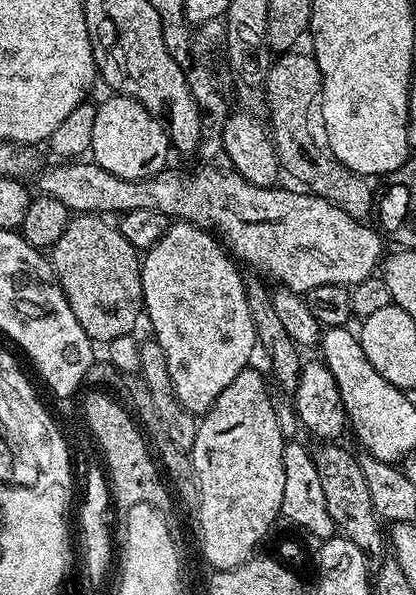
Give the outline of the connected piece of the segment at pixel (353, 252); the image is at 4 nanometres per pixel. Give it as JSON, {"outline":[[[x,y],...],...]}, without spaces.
{"outline":[[[93,163],[54,164],[58,165],[44,170],[39,175],[37,192],[55,197],[75,214],[121,215],[128,211],[147,209],[163,213],[167,219],[189,221],[192,225],[213,231],[239,262],[247,261],[246,265],[251,270],[265,275],[271,282],[278,281],[274,283],[283,289],[291,289],[293,293],[304,295],[312,291],[312,287],[324,287],[324,283],[356,286],[364,279],[375,276],[376,270],[384,260],[384,248],[382,249],[384,238],[377,228],[369,229],[365,220],[348,215],[348,211],[340,211],[340,207],[336,207],[328,199],[317,197],[315,193],[309,191],[297,193],[294,189],[282,189],[283,187],[256,187],[248,183],[248,179],[225,168],[198,169],[195,173],[186,174],[163,171],[154,177],[129,181],[120,179]]]}

